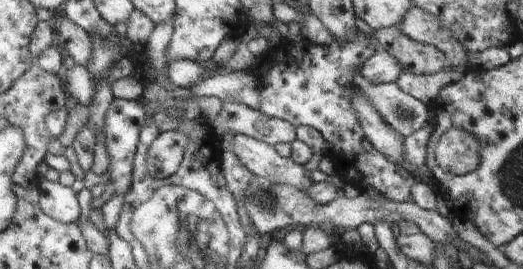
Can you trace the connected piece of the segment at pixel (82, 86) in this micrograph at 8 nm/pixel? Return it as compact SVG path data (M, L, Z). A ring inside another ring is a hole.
M76 64L73 68L64 67L60 75L66 93L82 105L92 103L96 83L93 73L86 66Z

